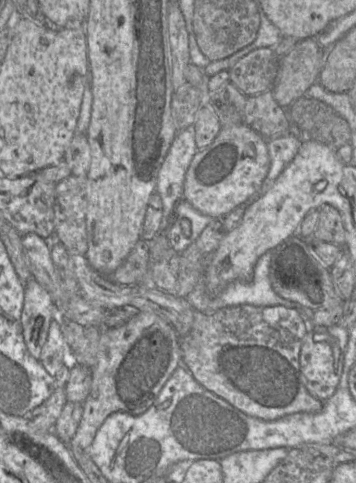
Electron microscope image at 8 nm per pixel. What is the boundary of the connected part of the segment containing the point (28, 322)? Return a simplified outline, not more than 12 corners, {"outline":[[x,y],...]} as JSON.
{"outline":[[25,284],[21,326],[39,361],[53,320],[50,294]]}

